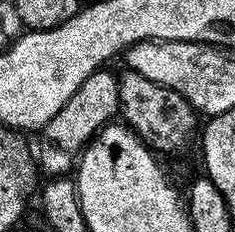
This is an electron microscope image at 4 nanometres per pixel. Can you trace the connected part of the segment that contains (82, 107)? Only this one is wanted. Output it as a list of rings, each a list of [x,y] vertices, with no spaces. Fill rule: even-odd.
[[[100,69],[85,77],[77,93],[38,132],[37,167],[44,171],[44,176],[66,176],[76,166],[83,148],[119,115],[119,75],[107,70]]]

